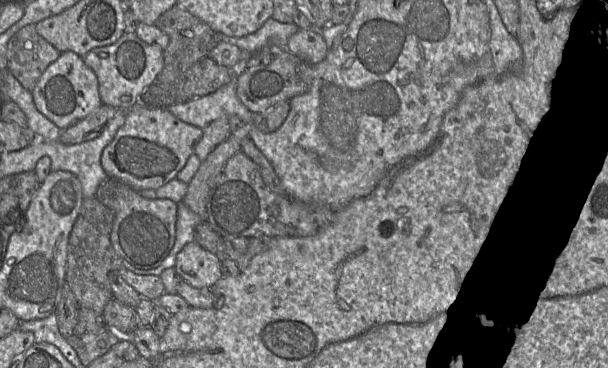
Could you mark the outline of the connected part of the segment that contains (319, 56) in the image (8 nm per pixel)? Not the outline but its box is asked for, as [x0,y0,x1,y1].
[286,29,327,65]

